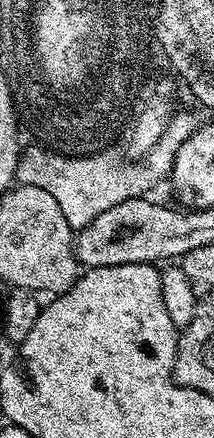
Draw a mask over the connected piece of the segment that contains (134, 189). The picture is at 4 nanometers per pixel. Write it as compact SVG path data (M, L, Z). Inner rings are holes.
M177 112L162 137L140 160L129 160L123 154L116 155L113 150L102 149L84 161L68 161L27 144L16 168L16 181L26 186L42 187L42 191L47 191L58 207L62 207L66 223L70 223L74 231L79 231L94 223L102 211L110 211L110 207L118 207L118 203L126 203L126 199L151 194L151 189L162 179L169 178L177 152L197 128L198 120L192 114Z

